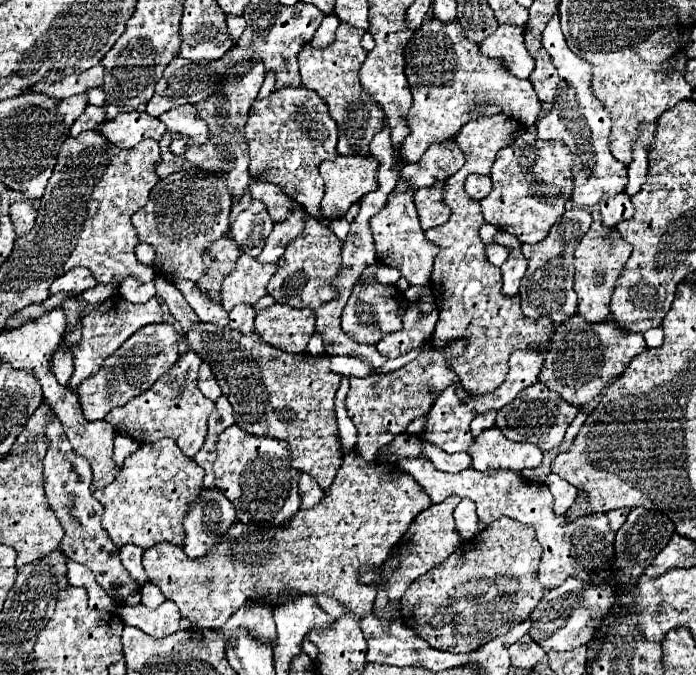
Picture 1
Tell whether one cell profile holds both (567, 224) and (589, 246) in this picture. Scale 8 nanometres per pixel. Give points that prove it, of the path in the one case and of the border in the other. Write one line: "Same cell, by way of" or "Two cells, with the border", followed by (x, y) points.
Two cells, with the border (577, 314), (578, 296), (574, 289), (574, 253), (581, 238), (589, 231), (593, 223), (591, 210)

